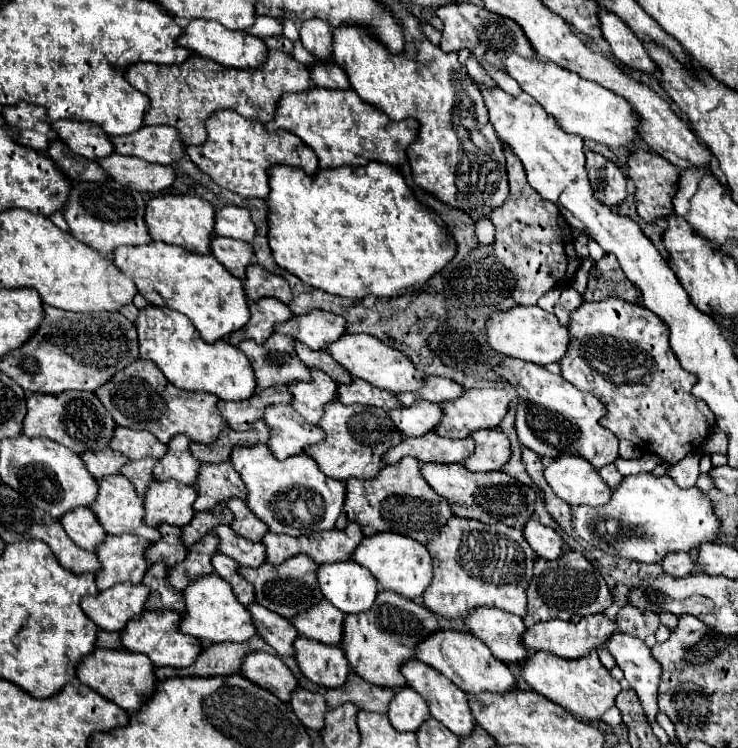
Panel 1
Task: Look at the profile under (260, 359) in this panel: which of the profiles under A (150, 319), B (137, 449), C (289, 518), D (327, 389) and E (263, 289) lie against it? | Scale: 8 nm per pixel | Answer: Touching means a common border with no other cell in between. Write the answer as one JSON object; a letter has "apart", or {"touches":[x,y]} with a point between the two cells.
{"A":{"touches":[249,364]},"B":"apart","C":"apart","D":{"touches":[302,380]},"E":"apart"}

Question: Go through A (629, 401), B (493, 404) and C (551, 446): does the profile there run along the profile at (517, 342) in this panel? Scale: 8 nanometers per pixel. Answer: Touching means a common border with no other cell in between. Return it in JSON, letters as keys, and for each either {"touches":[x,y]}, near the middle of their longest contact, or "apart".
{"A":{"touches":[569,343]},"B":"apart","C":{"touches":[525,360]}}

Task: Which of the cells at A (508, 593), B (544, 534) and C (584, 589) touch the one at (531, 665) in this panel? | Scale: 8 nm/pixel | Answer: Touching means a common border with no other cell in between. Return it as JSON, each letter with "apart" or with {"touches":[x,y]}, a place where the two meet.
{"A":"apart","B":"apart","C":"apart"}

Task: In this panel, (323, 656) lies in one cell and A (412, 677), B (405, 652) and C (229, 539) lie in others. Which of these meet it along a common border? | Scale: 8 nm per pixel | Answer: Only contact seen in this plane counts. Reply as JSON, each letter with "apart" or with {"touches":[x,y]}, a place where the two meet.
{"A":"apart","B":{"touches":[344,656]},"C":"apart"}

